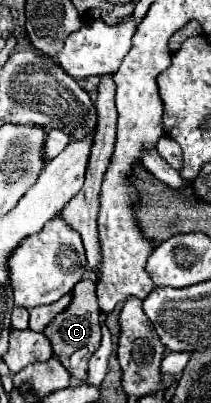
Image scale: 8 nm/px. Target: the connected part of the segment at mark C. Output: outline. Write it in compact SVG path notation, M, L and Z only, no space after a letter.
M82 279L76 283L72 291L72 303L62 315L58 315L46 329L44 335L48 337L54 355L60 359L60 363L66 367L66 371L80 379L86 381L86 371L88 371L88 359L100 345L100 309L98 309L98 299L96 299L96 289L94 281Z

